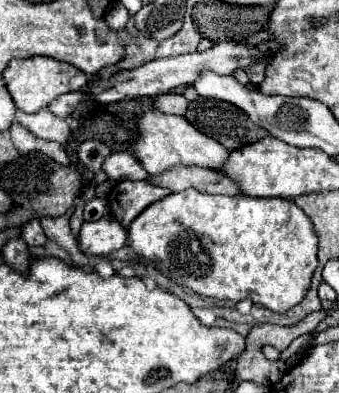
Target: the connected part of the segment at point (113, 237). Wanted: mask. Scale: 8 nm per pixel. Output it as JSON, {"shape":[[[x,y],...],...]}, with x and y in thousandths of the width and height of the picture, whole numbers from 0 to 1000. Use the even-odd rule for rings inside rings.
{"shape":[[[319,547],[295,562],[254,562],[230,593],[230,634],[248,649],[307,654],[330,639],[348,639],[372,613],[372,583],[354,583],[354,567]]]}

